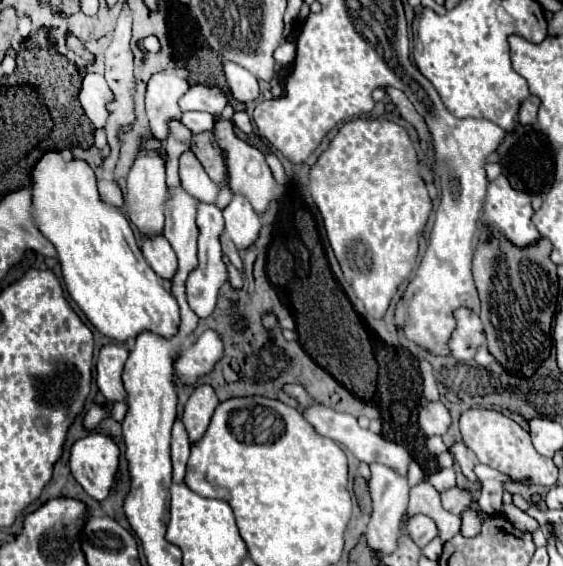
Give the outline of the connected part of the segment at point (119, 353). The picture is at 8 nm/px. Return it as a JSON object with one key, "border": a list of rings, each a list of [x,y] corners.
{"border":[[[108,343],[100,349],[96,363],[96,383],[100,393],[110,401],[124,401],[126,391],[122,387],[122,367],[128,359],[128,351],[118,343]]]}

